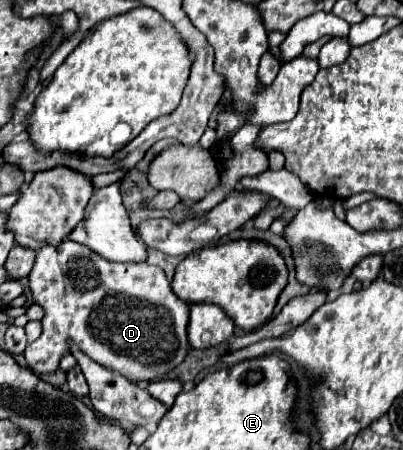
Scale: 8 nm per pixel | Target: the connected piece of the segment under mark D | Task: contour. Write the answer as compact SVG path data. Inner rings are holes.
M66 238L60 246L44 246L38 252L36 264L28 276L28 288L32 292L34 304L44 308L44 318L40 320L42 334L24 350L28 368L38 376L56 372L60 358L70 354L72 344L76 344L98 364L110 368L112 372L120 372L132 382L164 378L188 356L188 304L174 296L170 282L160 266L150 266L146 262L114 264L100 258L90 248Z

